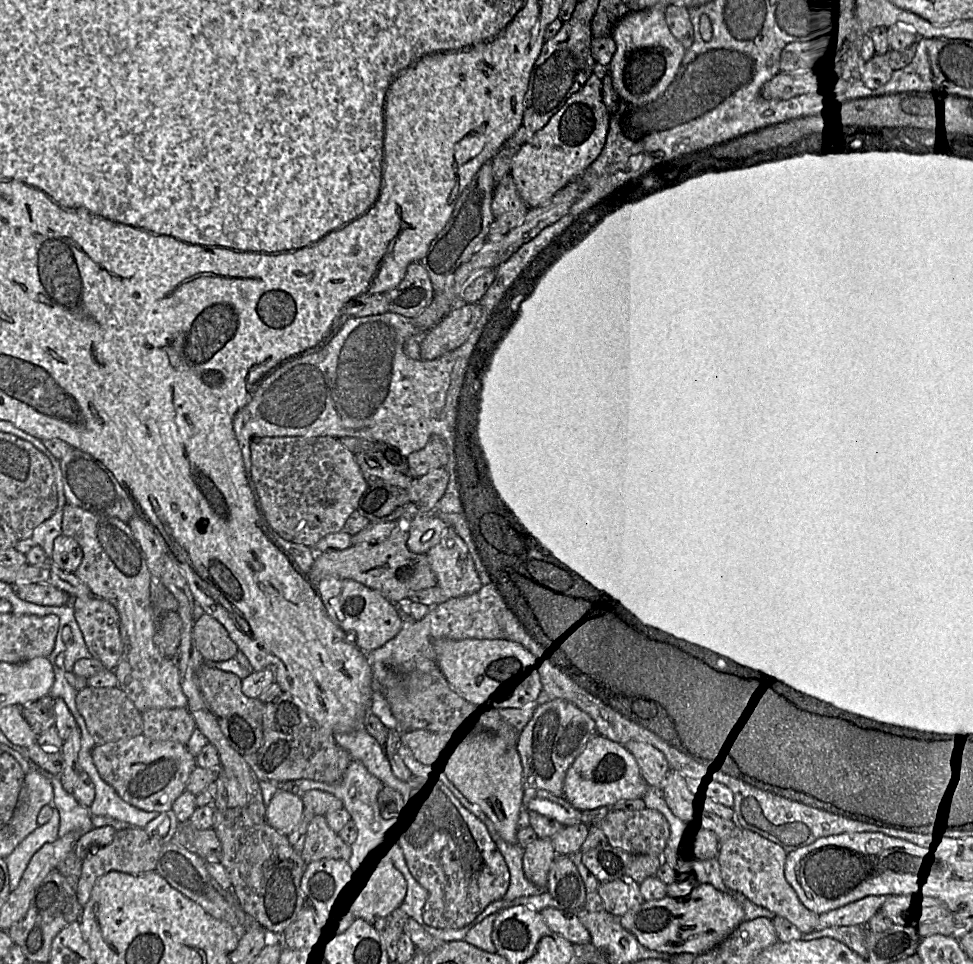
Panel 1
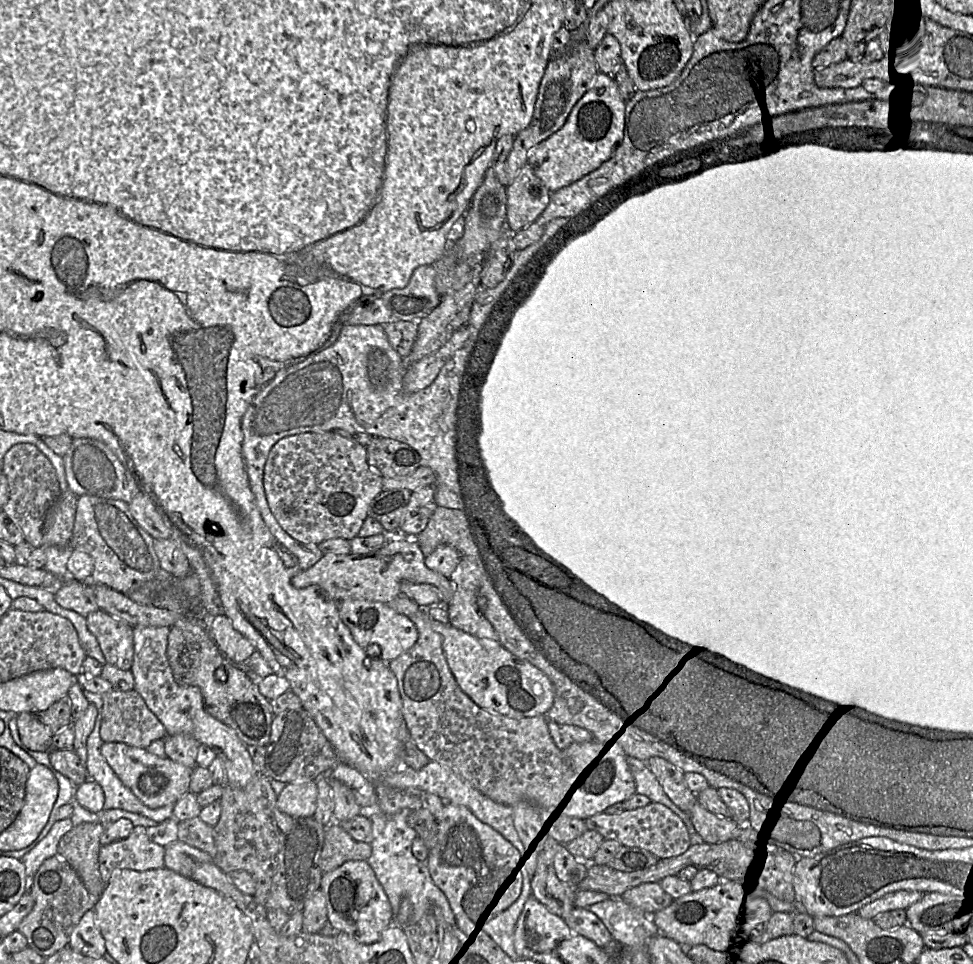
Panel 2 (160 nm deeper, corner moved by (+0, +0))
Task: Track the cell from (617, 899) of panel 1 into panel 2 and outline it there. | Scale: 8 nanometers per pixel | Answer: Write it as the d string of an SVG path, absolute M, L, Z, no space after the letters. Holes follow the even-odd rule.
M659 882L644 883L622 894L627 904L648 914L653 914L669 906L674 898L666 893Z

